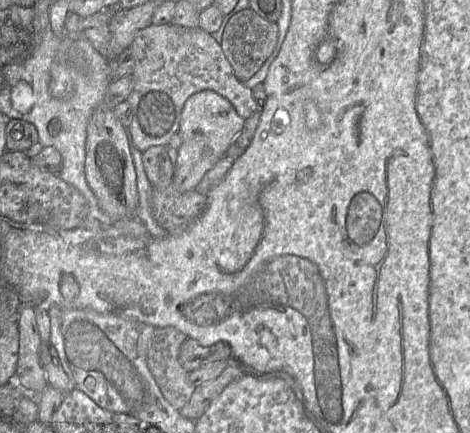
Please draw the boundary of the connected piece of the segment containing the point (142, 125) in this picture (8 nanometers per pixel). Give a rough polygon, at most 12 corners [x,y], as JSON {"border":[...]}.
{"border":[[150,25],[131,46],[130,131],[167,146],[186,100],[212,90],[257,112],[210,33]]}

